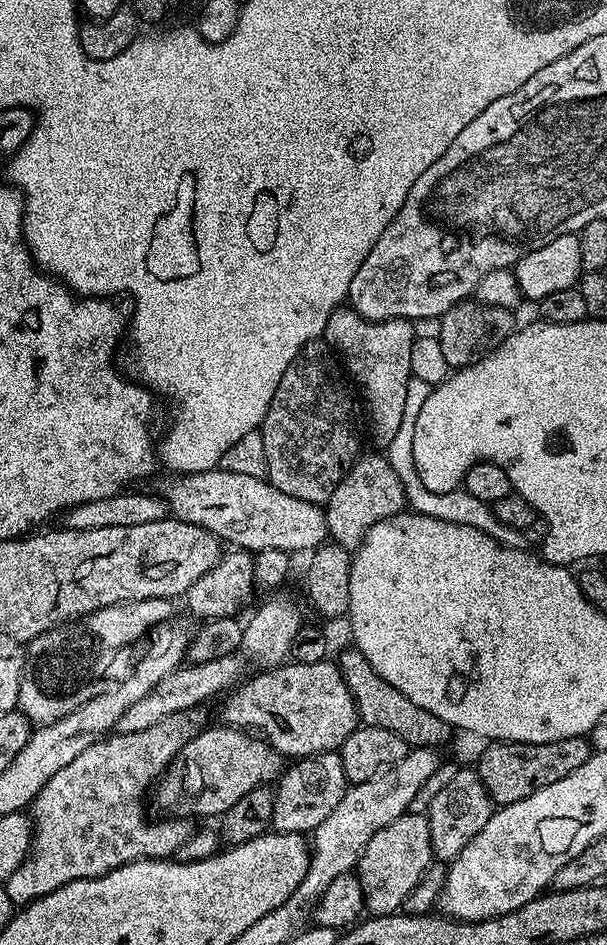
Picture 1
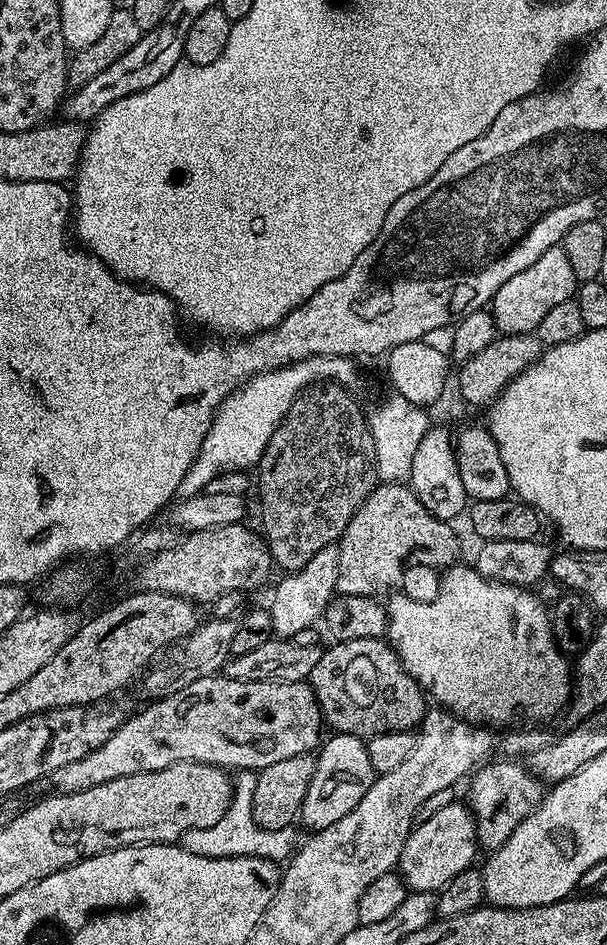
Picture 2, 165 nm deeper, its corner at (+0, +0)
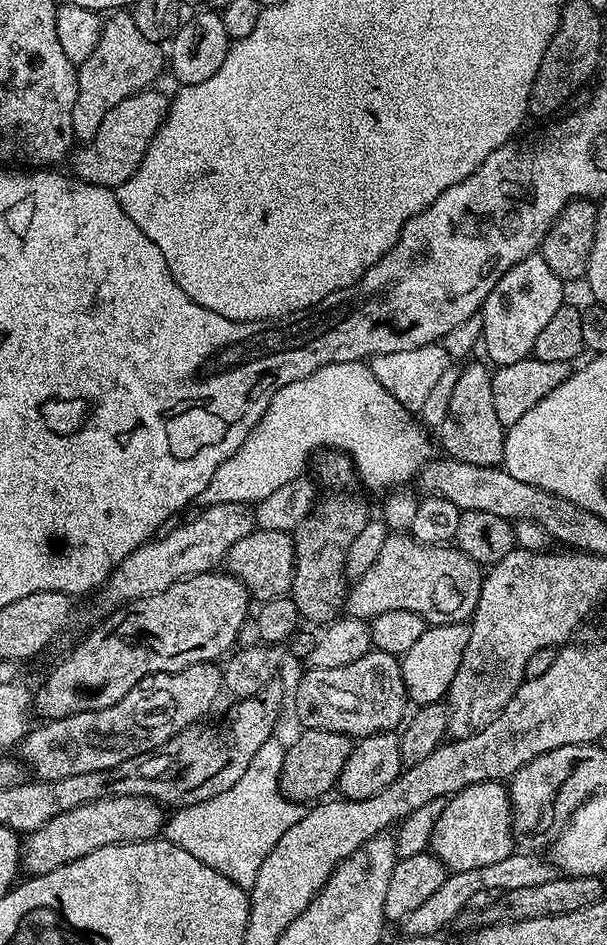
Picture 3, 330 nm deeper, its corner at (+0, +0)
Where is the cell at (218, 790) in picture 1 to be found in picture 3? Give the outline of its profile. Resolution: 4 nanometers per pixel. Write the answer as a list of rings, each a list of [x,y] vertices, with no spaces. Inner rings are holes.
[[[103,796],[101,800],[74,806],[74,810],[66,810],[66,814],[58,814],[58,818],[50,818],[50,822],[46,822],[46,826],[27,833],[22,844],[20,863],[28,876],[41,876],[50,870],[58,870],[58,866],[74,862],[102,846],[133,844],[139,840],[157,839],[161,835],[165,823],[165,809],[150,798],[145,796]]]

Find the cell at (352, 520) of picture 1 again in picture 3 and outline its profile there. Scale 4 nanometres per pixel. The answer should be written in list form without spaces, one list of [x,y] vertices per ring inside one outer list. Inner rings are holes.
[[[389,534],[374,566],[355,583],[348,590],[346,612],[356,620],[371,622],[386,610],[410,610],[429,625],[463,624],[471,621],[478,606],[482,568],[455,546],[423,544],[408,534]]]

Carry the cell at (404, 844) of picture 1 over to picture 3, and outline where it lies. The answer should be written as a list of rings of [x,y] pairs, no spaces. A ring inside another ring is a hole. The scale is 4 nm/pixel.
[[[487,780],[447,797],[442,818],[434,826],[430,851],[449,873],[478,870],[478,866],[490,866],[512,855],[512,799],[508,797],[507,787],[499,780]]]

